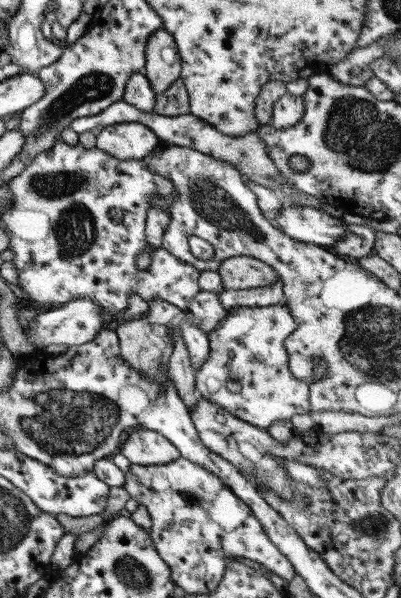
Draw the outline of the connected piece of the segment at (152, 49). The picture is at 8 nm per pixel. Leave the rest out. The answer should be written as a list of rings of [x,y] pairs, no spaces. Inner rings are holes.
[[[163,28],[147,38],[144,54],[143,74],[155,94],[163,92],[180,77],[180,59],[175,42]]]

